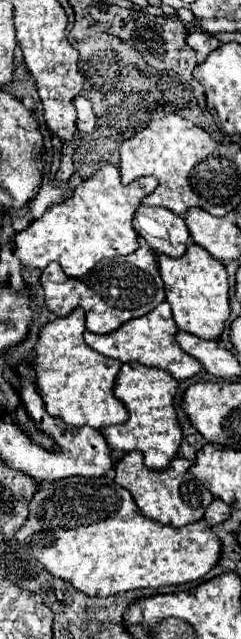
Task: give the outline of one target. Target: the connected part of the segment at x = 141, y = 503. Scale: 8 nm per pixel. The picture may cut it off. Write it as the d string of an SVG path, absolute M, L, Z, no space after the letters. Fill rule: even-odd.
M130 451L118 461L114 481L132 493L132 497L144 517L154 519L162 525L184 527L188 523L200 521L204 517L206 507L214 499L212 493L200 481L196 481L196 477L192 477L188 473L190 465L192 465L192 461L176 457L174 461L170 461L170 465L164 471L156 473L156 471L150 471L144 467L140 451Z

